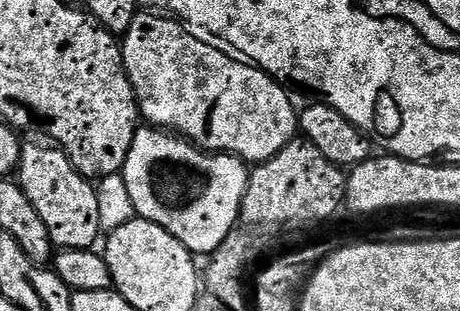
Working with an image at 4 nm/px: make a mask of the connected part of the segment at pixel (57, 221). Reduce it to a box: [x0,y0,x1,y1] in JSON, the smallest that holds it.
[16,144,103,250]

